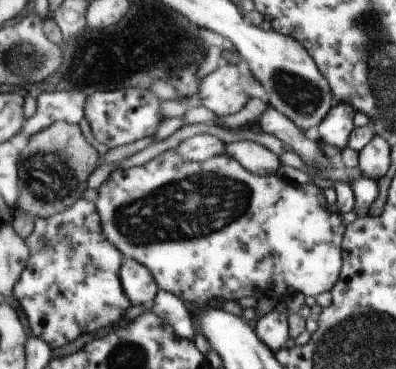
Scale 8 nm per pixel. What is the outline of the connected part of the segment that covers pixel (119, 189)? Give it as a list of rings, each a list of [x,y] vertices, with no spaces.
[[[171,149],[144,165],[130,167],[126,170],[114,170],[101,185],[96,205],[102,216],[103,230],[106,231],[107,238],[122,251],[124,258],[135,258],[143,262],[148,270],[151,270],[160,290],[172,292],[190,305],[208,304],[209,300],[216,297],[238,301],[239,298],[255,296],[257,290],[263,294],[265,288],[269,291],[271,286],[279,286],[281,291],[293,290],[293,292],[301,292],[303,296],[315,297],[331,290],[340,271],[341,246],[339,244],[341,244],[341,236],[345,236],[343,224],[339,222],[335,213],[327,212],[321,189],[309,183],[291,184],[290,180],[283,180],[279,178],[279,175],[255,176],[226,154],[203,162],[189,162],[189,160],[183,160],[176,149]]]

